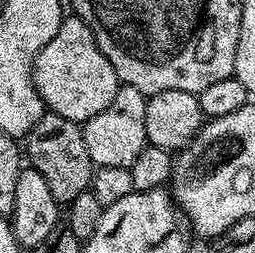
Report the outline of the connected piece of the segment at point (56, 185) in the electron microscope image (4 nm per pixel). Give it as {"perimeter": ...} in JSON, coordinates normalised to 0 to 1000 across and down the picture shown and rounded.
{"perimeter":[[[180,443],[106,538],[110,561],[110,652],[145,672],[169,711],[184,711],[184,743],[200,743],[200,775],[216,775],[224,802],[286,798],[294,775],[337,763],[361,739],[373,660],[341,601],[341,553],[325,553],[325,510],[306,486]]]}

